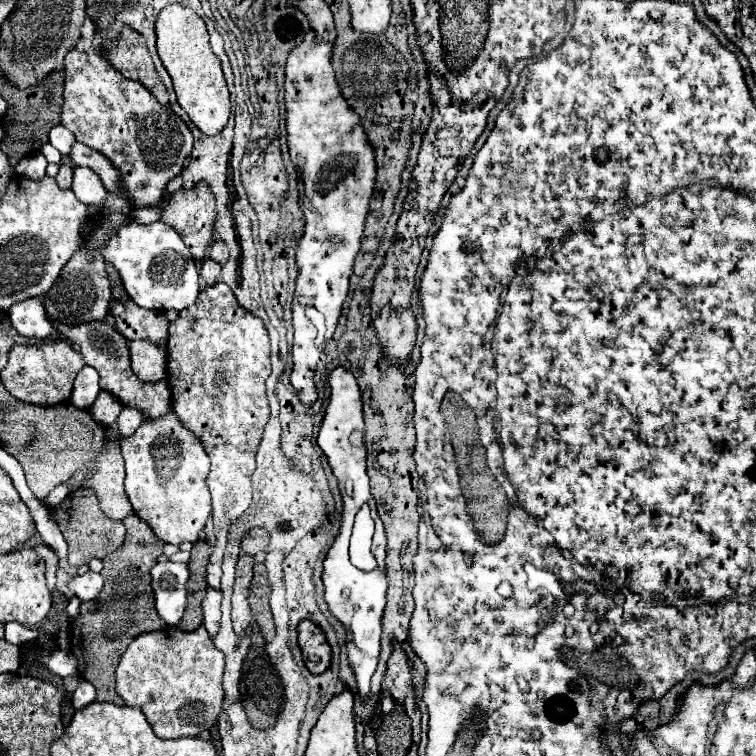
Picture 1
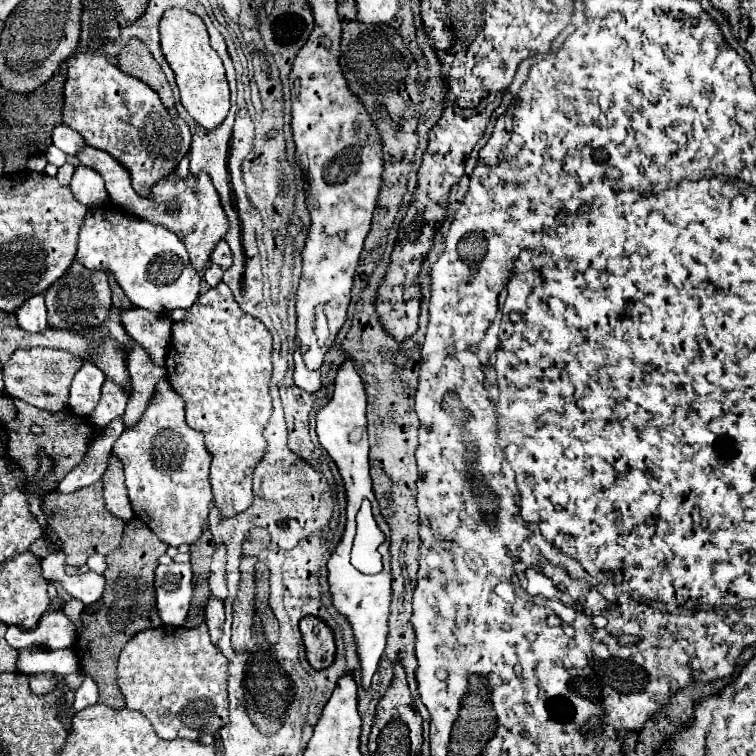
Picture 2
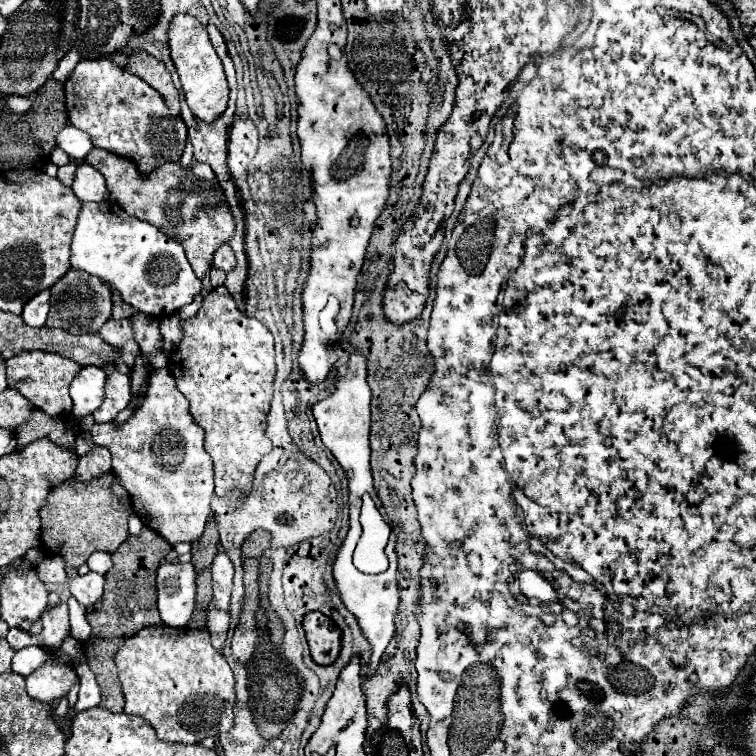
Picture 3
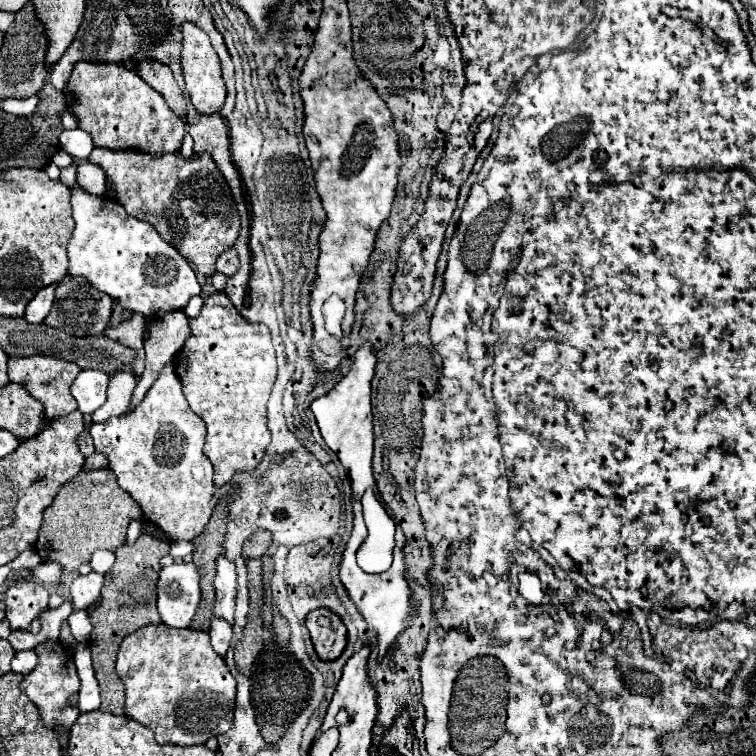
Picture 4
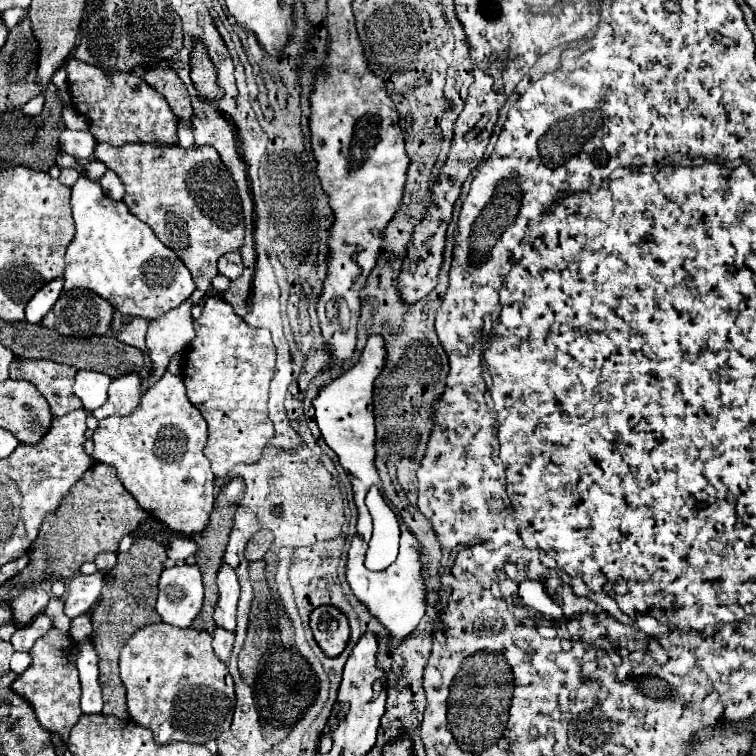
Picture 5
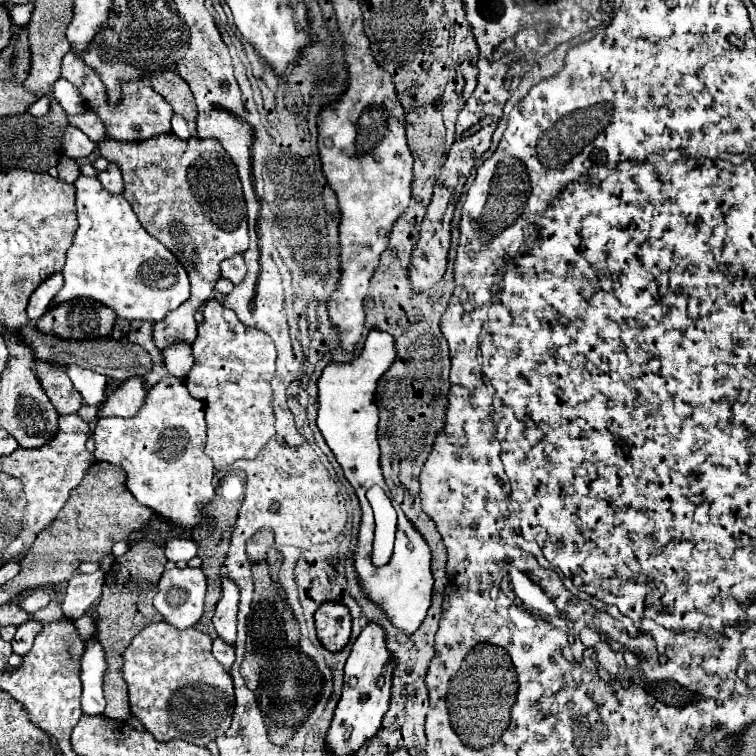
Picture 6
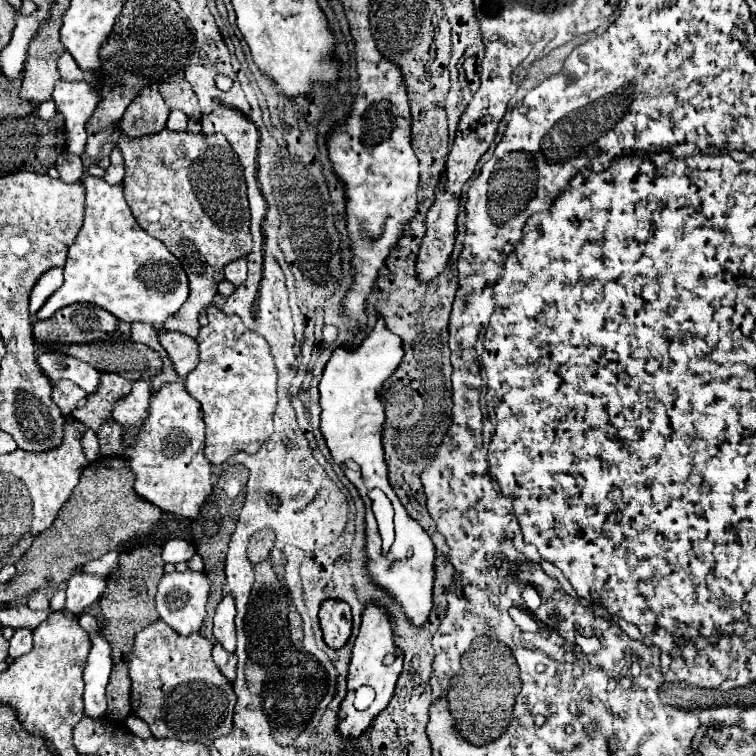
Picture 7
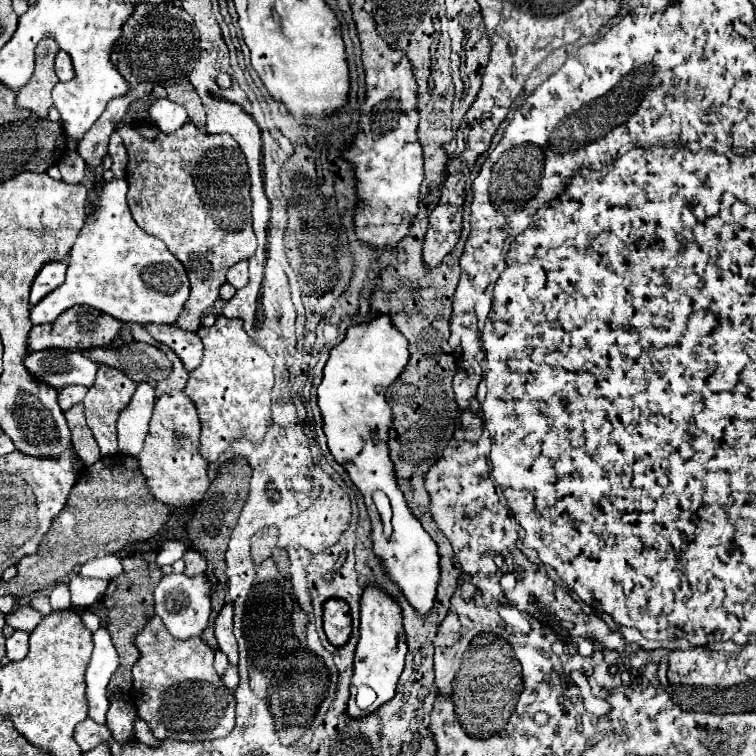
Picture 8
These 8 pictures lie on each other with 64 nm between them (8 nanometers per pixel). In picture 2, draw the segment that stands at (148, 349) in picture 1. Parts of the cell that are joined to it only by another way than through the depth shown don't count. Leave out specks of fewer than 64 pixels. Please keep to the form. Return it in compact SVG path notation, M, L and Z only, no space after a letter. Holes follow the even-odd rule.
M136 342L132 344L130 354L128 354L128 370L132 374L132 396L130 396L124 416L122 416L124 428L138 424L146 406L150 404L150 396L154 392L156 382L166 374L164 366L156 364L150 358L150 354Z

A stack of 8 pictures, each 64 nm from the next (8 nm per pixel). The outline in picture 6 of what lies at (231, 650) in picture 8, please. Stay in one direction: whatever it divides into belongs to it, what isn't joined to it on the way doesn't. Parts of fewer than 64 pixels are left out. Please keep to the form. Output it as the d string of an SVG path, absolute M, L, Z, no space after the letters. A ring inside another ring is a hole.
M222 576L222 596L216 604L216 612L214 612L212 622L214 622L218 636L222 636L224 642L228 642L228 644L236 642L238 598L240 598L238 584L234 580L230 580L228 576Z

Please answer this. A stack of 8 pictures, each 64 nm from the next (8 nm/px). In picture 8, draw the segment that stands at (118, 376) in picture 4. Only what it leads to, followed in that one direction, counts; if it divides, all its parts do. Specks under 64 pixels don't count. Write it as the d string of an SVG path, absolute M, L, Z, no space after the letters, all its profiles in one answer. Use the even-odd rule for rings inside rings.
M140 382L128 406L120 412L116 428L118 428L118 450L122 454L136 456L142 450L154 400L156 400L154 386L148 382Z

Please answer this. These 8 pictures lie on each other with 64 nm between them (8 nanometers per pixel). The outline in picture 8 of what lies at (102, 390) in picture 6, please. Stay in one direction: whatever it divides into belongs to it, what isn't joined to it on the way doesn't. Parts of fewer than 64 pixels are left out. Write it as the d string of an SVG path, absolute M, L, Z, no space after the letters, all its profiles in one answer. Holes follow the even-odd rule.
M62 348L32 352L24 364L28 364L28 370L36 378L52 384L54 388L64 388L64 384L82 384L90 388L98 370L98 364L86 356Z

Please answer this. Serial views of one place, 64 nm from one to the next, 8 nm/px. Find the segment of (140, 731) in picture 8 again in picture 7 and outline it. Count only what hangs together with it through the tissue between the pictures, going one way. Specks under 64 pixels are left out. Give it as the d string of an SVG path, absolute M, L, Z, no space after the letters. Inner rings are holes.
M130 714L130 716L128 716L126 726L128 726L128 730L132 730L136 736L140 736L140 738L144 738L144 740L152 738L150 728L144 724L144 720L140 720L140 718L138 718L138 716L134 716L134 714Z

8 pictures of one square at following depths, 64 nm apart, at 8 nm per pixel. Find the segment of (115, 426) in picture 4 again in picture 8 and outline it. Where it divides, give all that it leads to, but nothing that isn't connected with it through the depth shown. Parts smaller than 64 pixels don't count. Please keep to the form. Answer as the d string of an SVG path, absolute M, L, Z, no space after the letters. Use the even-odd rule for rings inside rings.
M170 390L170 392L162 394L160 398L156 398L154 414L150 420L150 430L144 440L144 448L140 450L136 460L138 460L142 476L148 480L146 486L150 490L150 494L156 496L158 502L166 502L166 506L170 504L172 508L188 508L188 506L200 504L200 500L204 498L204 494L210 486L210 480L208 480L207 472L208 462L200 456L198 444L200 444L200 418L198 418L198 410L194 406L194 402L182 390Z

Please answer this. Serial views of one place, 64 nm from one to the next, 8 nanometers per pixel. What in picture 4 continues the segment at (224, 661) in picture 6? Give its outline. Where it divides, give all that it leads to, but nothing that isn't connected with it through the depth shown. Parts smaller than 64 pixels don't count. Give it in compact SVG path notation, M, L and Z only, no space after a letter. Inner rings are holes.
M212 616L208 632L210 632L210 638L212 638L212 648L220 656L224 656L226 650L230 648L230 640L232 640L232 624L226 622L220 616Z

